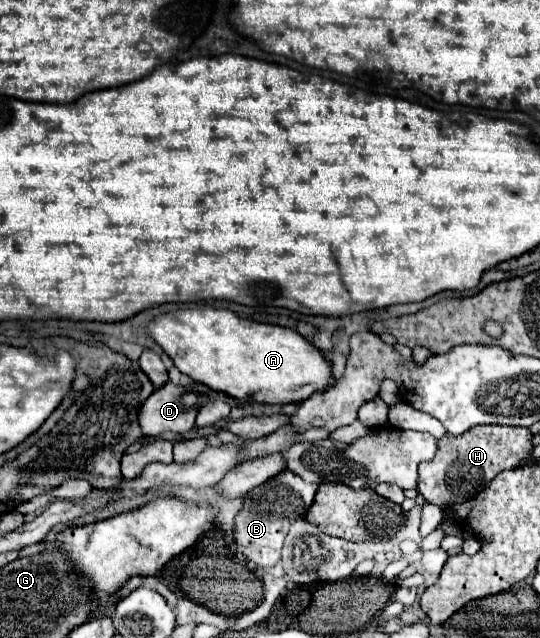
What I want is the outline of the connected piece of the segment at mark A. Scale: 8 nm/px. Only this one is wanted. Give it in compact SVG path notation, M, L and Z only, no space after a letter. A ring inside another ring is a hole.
M199 306L169 312L149 324L149 334L183 374L243 402L301 404L335 380L329 358L295 330L243 320L229 310Z

